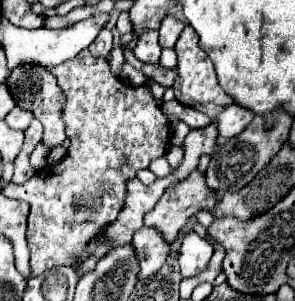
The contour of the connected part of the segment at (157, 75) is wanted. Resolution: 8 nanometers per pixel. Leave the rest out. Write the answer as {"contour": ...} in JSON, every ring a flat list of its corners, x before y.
{"contour":[[126,49,126,61,128,61,132,67,140,69,146,77,150,77,152,81,156,81,156,83,160,83,160,85,164,85,164,87,172,87,172,83,174,83,174,79,176,79,176,69,164,69,164,67,160,67,160,65,146,65,146,63,142,63,142,61,138,61,138,59,134,57,132,49]]}

